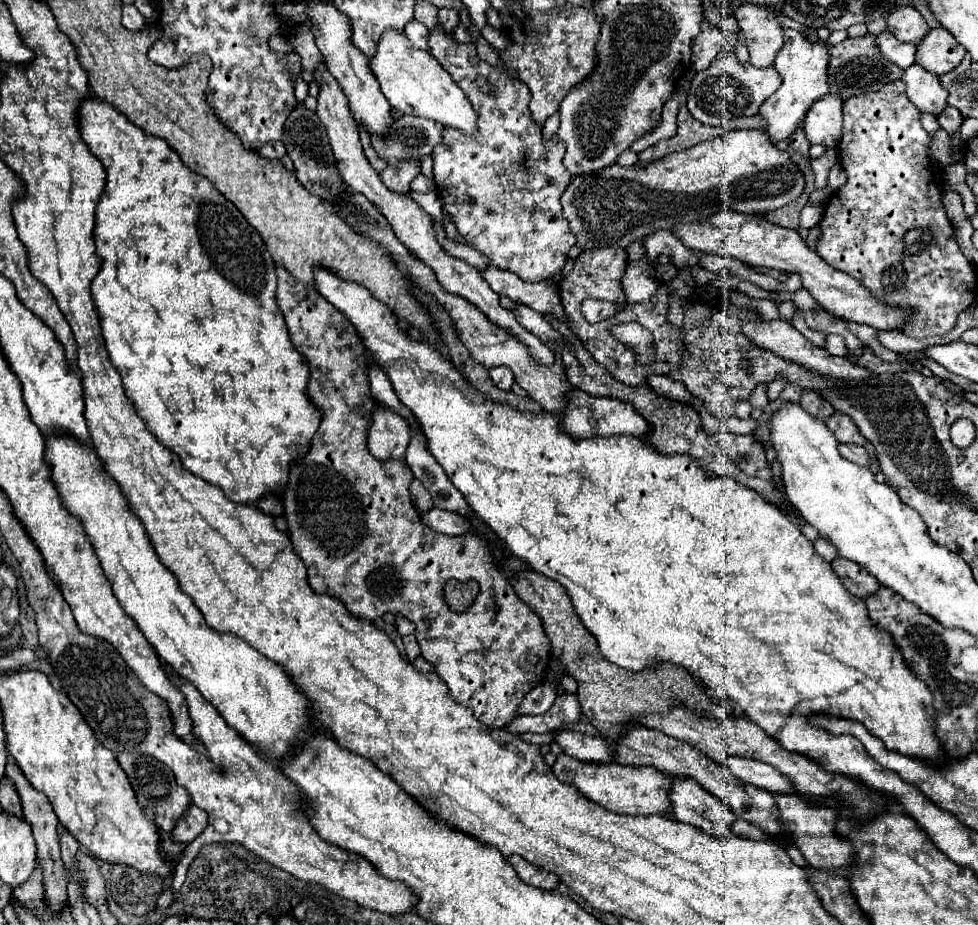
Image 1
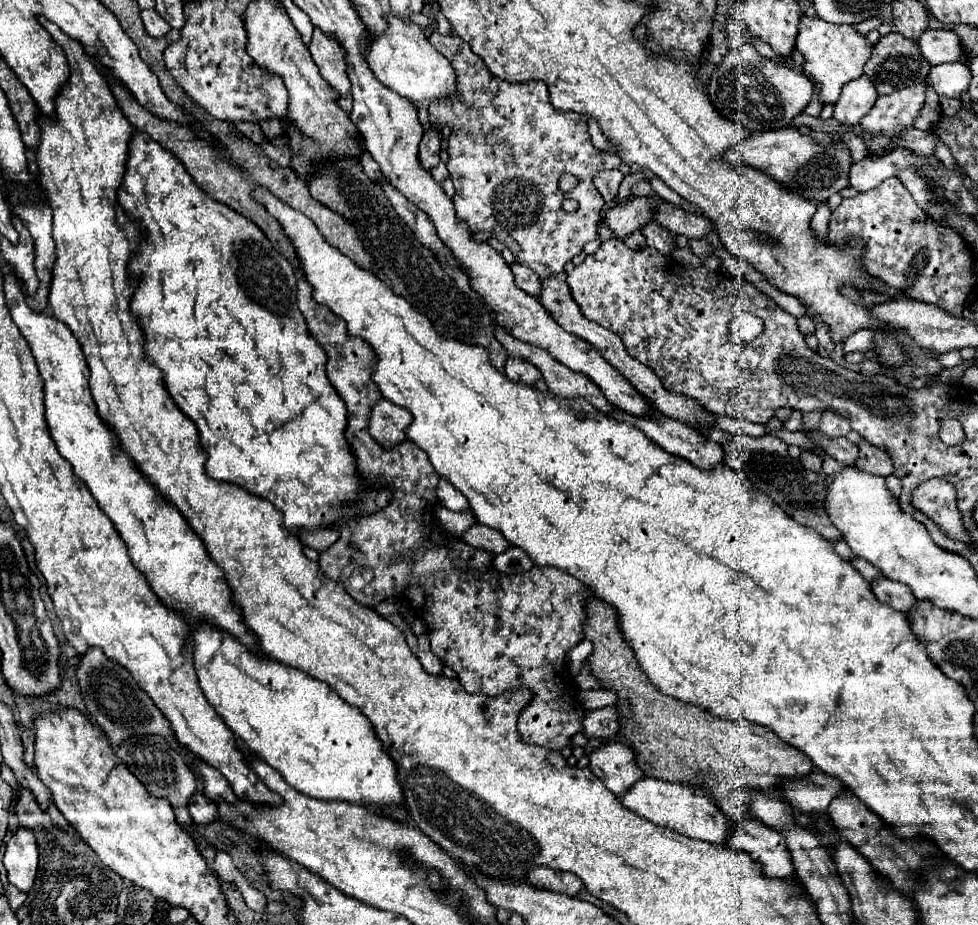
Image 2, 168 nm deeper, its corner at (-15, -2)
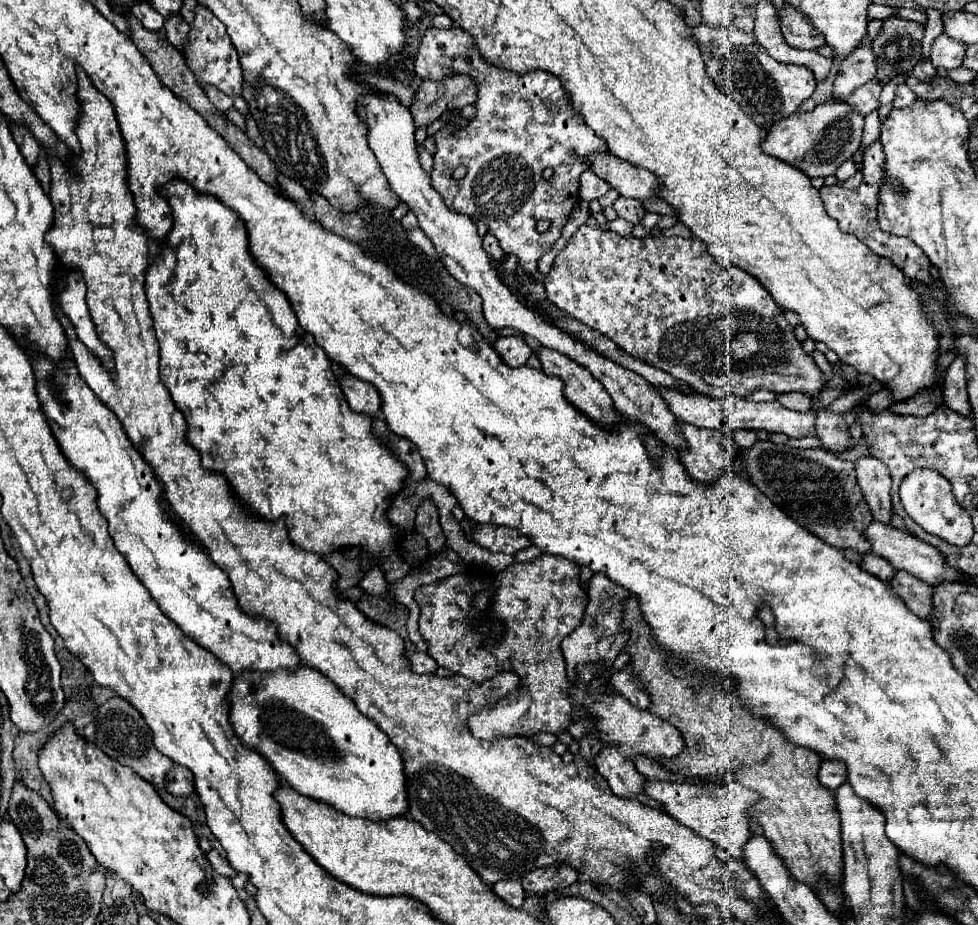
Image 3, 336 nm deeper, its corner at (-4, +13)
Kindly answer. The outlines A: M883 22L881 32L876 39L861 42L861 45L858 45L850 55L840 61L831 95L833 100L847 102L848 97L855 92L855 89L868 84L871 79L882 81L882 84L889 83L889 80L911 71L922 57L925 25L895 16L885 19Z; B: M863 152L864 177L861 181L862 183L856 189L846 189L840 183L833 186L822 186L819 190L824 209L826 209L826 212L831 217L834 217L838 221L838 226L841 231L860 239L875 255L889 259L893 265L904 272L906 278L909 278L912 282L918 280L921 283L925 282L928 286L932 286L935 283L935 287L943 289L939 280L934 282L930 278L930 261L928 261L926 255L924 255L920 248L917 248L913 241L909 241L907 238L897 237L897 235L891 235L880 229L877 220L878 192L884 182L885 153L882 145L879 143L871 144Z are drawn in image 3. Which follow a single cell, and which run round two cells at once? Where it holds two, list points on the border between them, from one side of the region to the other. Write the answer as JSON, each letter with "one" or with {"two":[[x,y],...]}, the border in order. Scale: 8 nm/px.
{"A":{"two":[[870,42],[871,51],[875,56],[878,67],[876,78]]},"B":"one"}

